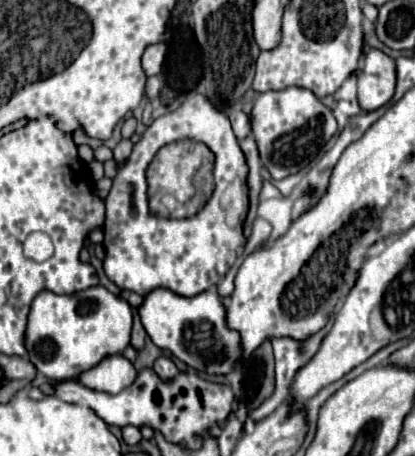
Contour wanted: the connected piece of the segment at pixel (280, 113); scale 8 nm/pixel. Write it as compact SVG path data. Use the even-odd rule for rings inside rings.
M285 88L279 92L263 92L257 96L251 112L253 136L259 146L261 162L275 180L287 178L303 170L337 132L333 112L307 88Z

